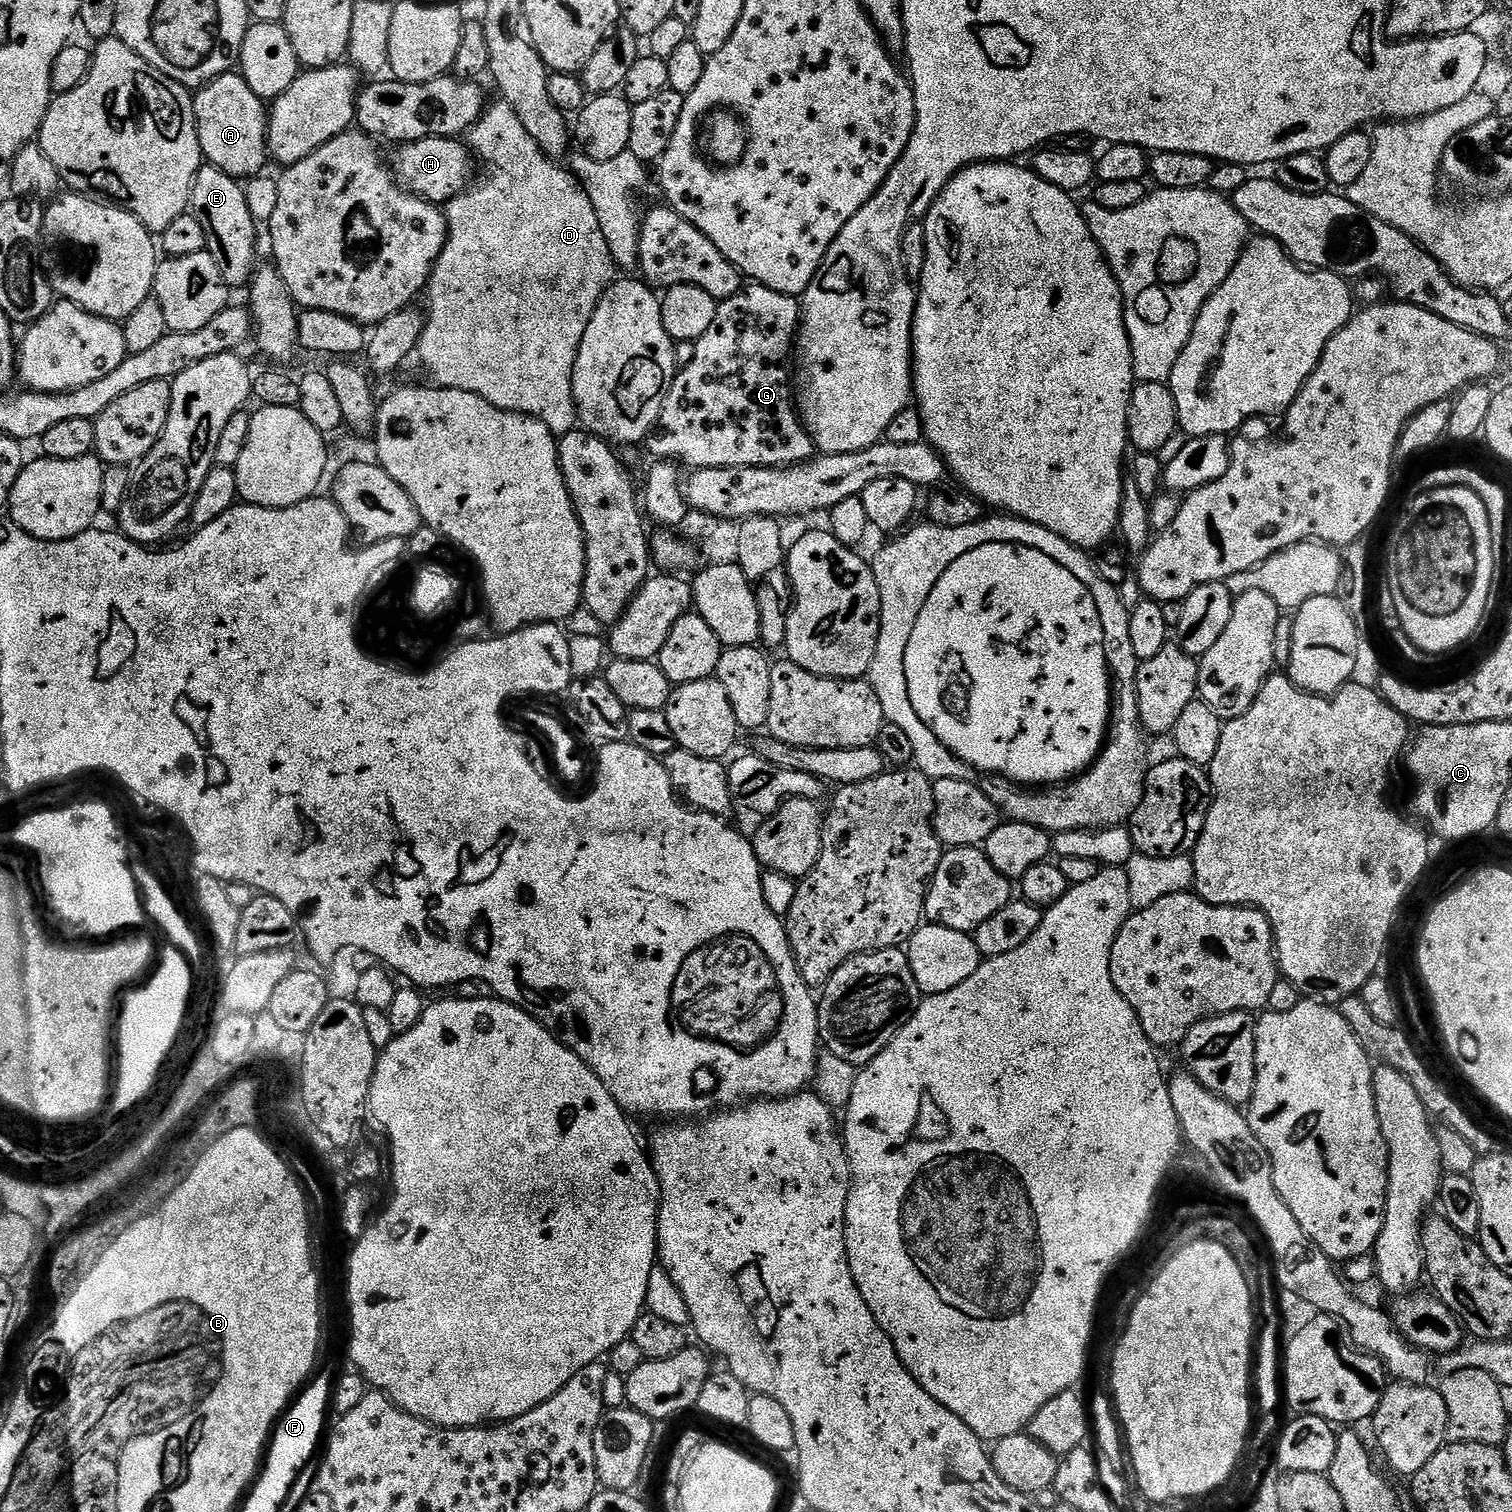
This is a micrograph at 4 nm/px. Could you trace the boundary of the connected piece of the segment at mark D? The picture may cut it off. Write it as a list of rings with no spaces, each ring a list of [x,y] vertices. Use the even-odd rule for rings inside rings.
[[[503,98],[497,99],[497,104],[489,103],[480,116],[480,121],[472,125],[466,136],[467,143],[474,153],[475,159],[484,163],[484,177],[477,179],[464,193],[449,200],[446,205],[448,217],[448,241],[442,254],[432,268],[432,276],[428,279],[426,297],[426,319],[420,339],[418,357],[428,366],[428,372],[433,376],[435,383],[441,388],[466,390],[470,394],[478,394],[486,398],[494,406],[504,412],[521,412],[527,416],[538,418],[546,422],[553,436],[559,438],[567,432],[575,432],[578,428],[576,402],[574,400],[574,362],[578,358],[578,346],[582,346],[582,338],[586,334],[586,326],[590,326],[590,318],[594,318],[594,310],[606,294],[612,281],[617,279],[618,267],[611,257],[610,249],[606,244],[602,226],[598,222],[598,215],[594,212],[594,205],[587,197],[586,190],[563,163],[557,162],[548,156],[534,142],[534,138],[522,126],[522,118],[514,114],[514,110]]]

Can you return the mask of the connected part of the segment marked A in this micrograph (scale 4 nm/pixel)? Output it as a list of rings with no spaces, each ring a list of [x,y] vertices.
[[[235,71],[217,76],[208,81],[195,93],[194,114],[196,115],[196,129],[200,139],[200,150],[203,159],[214,165],[218,170],[237,178],[251,178],[265,171],[264,163],[269,163],[268,154],[268,114],[269,109],[265,101],[261,100],[254,90],[244,81],[243,76]]]

